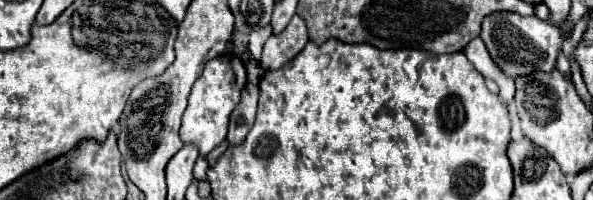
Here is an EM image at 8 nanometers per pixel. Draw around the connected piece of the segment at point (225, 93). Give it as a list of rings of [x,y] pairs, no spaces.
[[[222,54],[218,58],[212,58],[206,66],[200,78],[194,82],[192,92],[188,96],[188,106],[182,114],[182,128],[180,138],[184,144],[198,146],[200,156],[208,156],[216,146],[220,146],[226,140],[230,114],[240,104],[242,90],[246,88],[246,66],[236,54]]]

